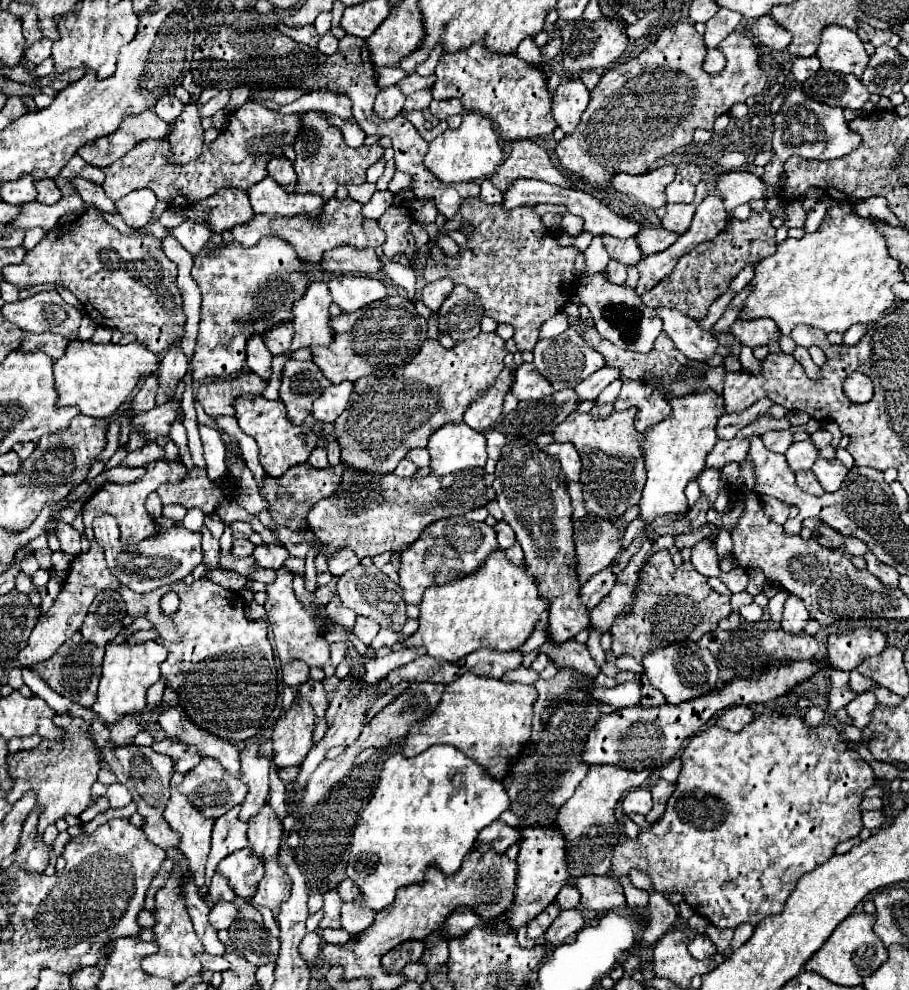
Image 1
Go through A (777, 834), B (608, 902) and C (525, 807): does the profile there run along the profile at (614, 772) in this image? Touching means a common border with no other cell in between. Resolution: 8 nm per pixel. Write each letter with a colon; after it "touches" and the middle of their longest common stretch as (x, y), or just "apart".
A: touches (613, 854)
B: touches (589, 874)
C: touches (572, 793)

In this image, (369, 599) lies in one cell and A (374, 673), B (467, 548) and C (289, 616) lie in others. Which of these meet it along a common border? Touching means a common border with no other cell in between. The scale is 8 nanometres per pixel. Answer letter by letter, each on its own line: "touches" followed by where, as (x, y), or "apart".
A: apart
B: touches (401, 594)
C: apart

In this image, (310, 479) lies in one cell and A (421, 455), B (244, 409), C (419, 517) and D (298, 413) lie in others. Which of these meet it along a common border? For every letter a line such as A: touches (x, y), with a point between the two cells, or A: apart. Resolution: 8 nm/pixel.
A: apart
B: touches (286, 471)
C: touches (327, 496)
D: apart

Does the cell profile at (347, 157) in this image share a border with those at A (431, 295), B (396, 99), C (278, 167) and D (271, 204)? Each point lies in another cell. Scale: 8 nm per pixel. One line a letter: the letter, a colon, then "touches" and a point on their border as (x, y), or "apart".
A: apart
B: apart
C: touches (295, 175)
D: touches (311, 192)

